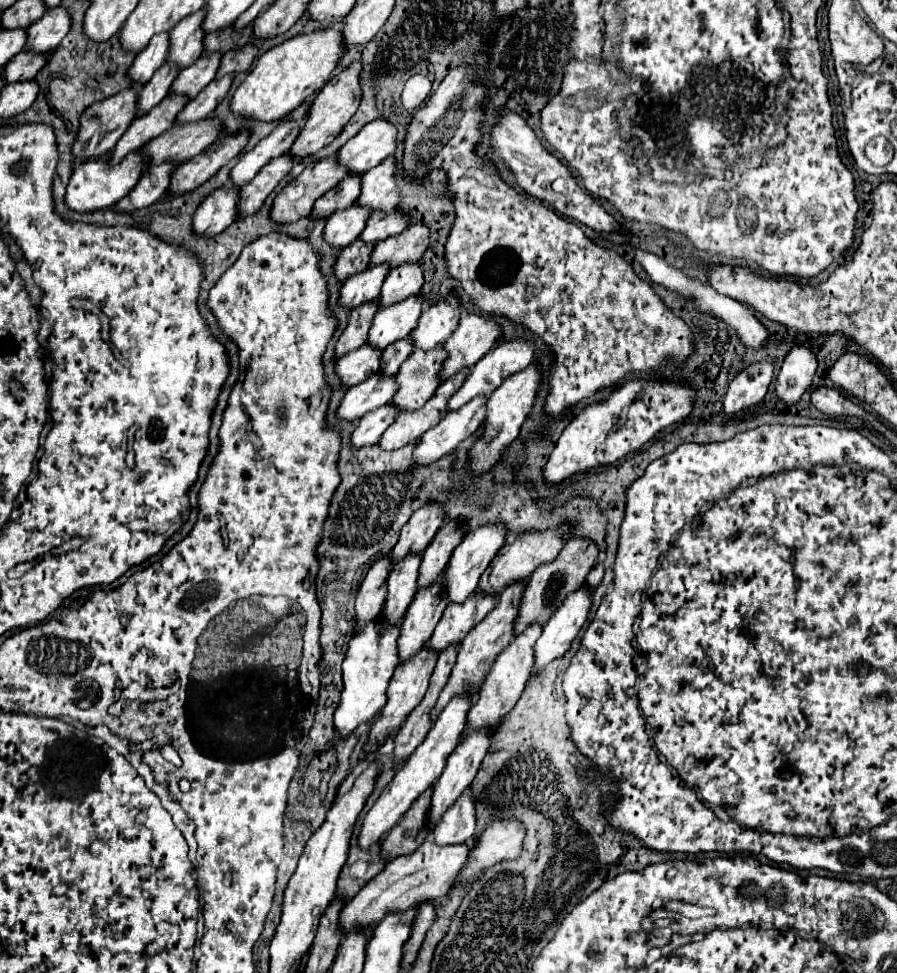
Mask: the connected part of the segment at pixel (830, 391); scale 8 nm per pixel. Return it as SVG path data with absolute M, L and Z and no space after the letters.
M820 386L820 388L816 388L812 392L812 404L820 412L824 412L828 416L844 416L846 414L844 400L846 398L836 388L824 388L824 386Z

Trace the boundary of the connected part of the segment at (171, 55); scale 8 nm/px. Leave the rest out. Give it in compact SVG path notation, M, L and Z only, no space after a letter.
M204 10L186 16L186 20L178 22L176 28L170 32L170 48L168 48L168 62L176 64L180 70L192 66L202 54L202 38L204 32L200 24L204 20Z

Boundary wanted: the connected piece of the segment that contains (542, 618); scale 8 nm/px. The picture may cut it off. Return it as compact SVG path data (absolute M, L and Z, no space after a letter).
M570 538L562 552L556 556L554 562L550 564L544 564L542 568L538 568L528 584L526 584L526 590L522 594L522 602L520 602L520 612L518 612L518 618L516 618L516 636L526 630L526 626L538 622L540 626L546 624L546 620L550 620L550 616L554 614L554 608L558 608L558 604L562 604L562 600L566 600L566 596L570 592L576 592L584 582L586 582L586 576L588 572L592 570L592 566L596 564L596 558L598 558L598 548L596 544L592 544L590 540L584 540L584 538Z

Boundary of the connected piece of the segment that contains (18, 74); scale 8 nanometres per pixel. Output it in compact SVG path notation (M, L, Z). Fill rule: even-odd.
M20 52L2 68L4 82L28 82L34 80L38 70L46 64L44 54L32 54L32 52Z

